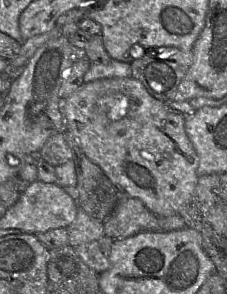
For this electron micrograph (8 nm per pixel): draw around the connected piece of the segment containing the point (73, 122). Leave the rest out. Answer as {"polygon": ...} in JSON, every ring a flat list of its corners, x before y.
{"polygon":[[133,77,126,78,106,78,83,83,73,94,61,100,61,111,64,117,64,130,69,131,75,138,84,154,95,164,97,164,107,175,110,181,118,189,120,195,139,199,148,210,158,217,166,217,178,214,184,205,193,203,193,194,198,182,197,167,198,156,185,132,185,119,169,110,167,102,160,101,151,96,144,85]]}

